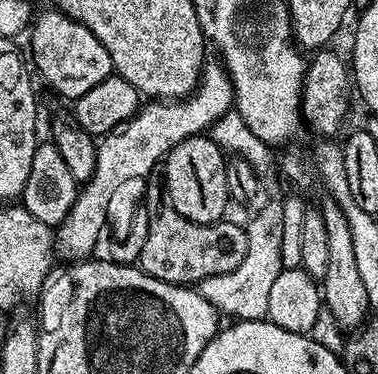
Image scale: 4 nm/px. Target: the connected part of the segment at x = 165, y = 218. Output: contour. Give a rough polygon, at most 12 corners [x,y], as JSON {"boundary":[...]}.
{"boundary":[[146,184],[148,237],[137,266],[198,285],[245,261],[247,232],[194,223]]}

